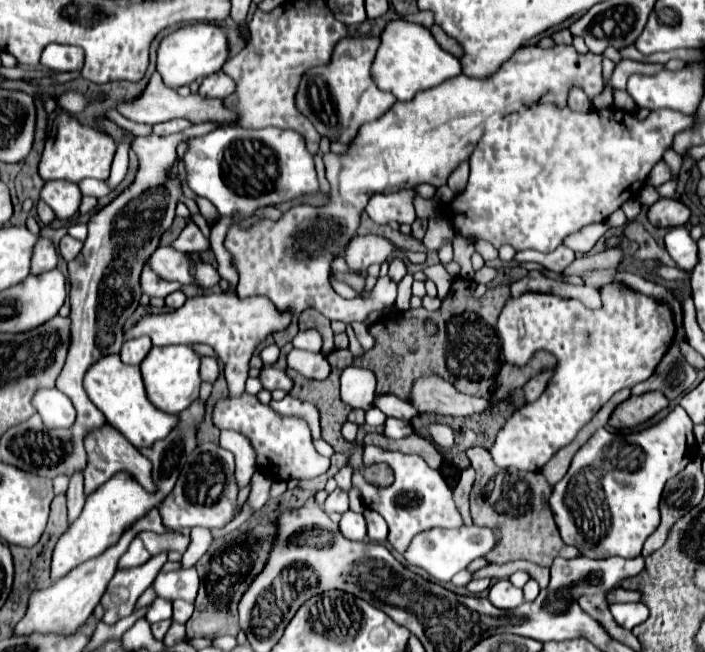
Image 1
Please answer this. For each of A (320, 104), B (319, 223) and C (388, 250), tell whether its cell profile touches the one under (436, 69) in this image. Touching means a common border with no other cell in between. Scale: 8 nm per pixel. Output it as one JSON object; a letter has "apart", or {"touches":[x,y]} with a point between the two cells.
{"A":{"touches":[371,75]},"B":{"touches":[429,88]},"C":"apart"}

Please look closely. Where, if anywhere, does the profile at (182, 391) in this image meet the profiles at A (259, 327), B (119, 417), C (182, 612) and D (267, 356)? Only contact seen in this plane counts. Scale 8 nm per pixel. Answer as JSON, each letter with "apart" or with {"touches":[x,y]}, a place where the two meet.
{"A":{"touches":[173,344]},"B":{"touches":[149,399]},"C":"apart","D":"apart"}

